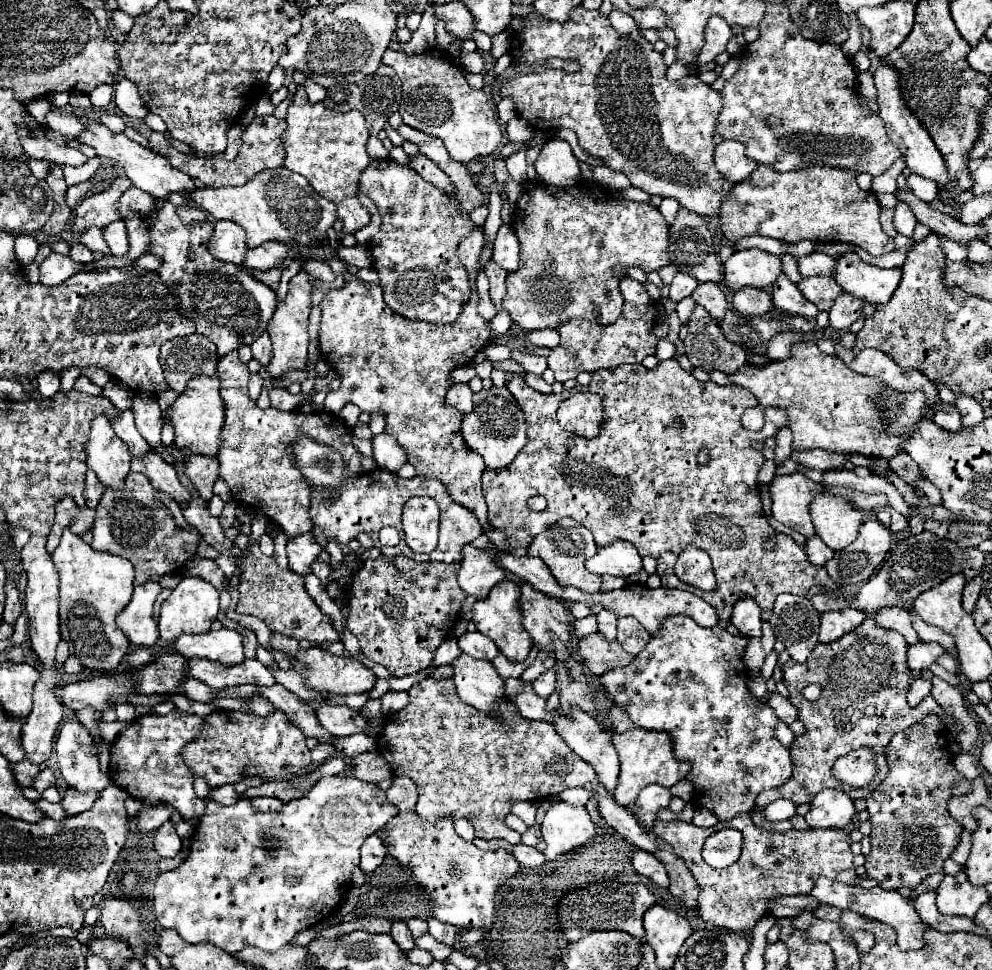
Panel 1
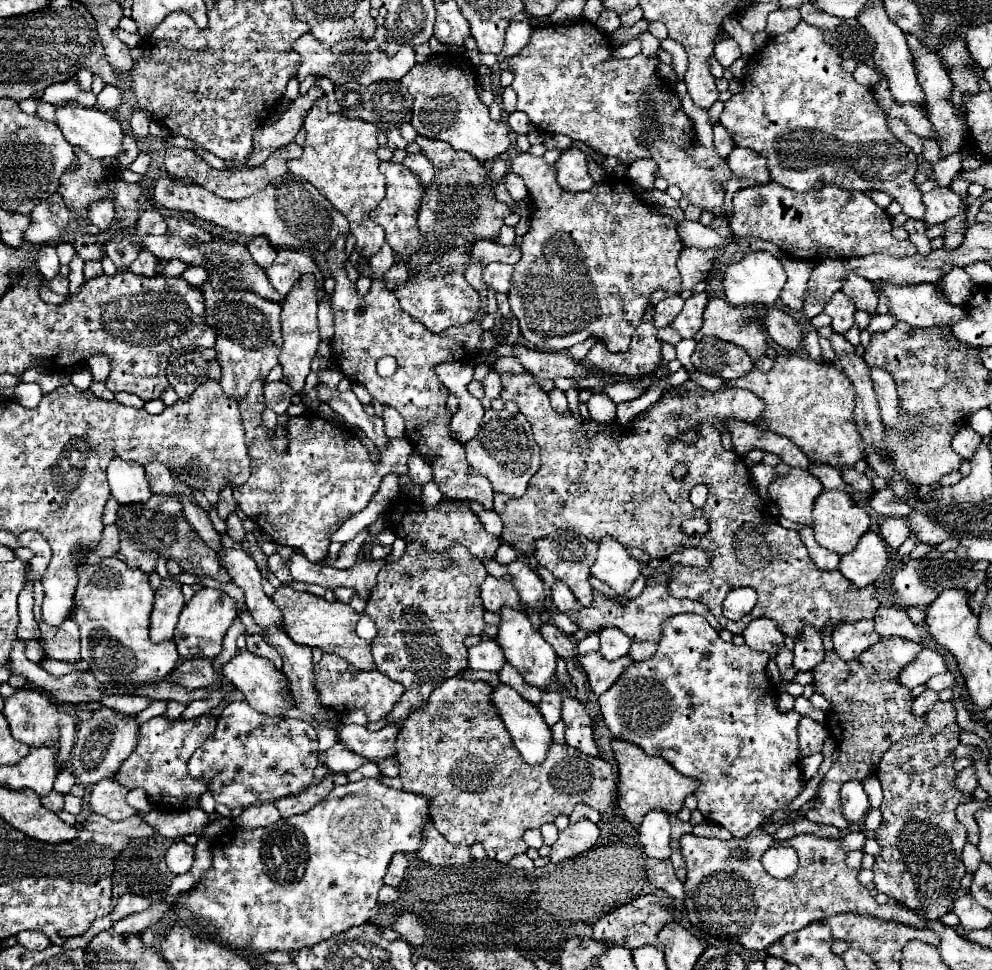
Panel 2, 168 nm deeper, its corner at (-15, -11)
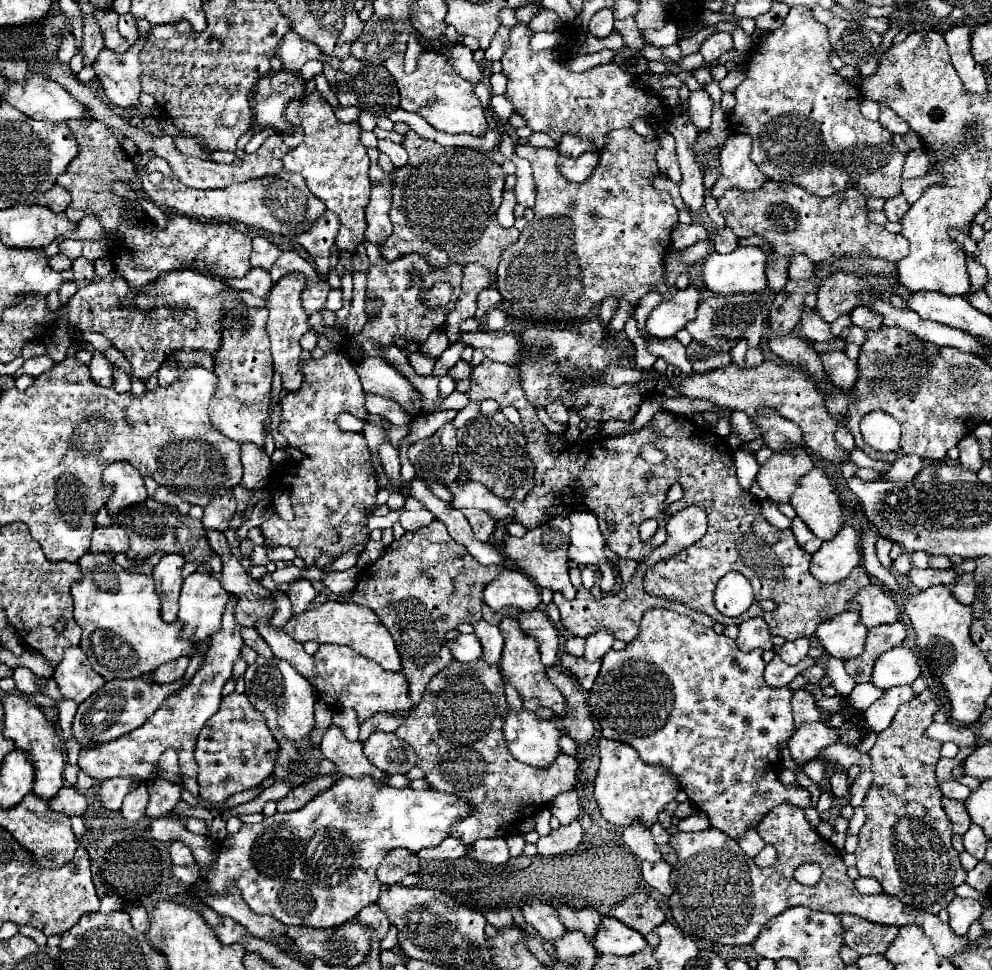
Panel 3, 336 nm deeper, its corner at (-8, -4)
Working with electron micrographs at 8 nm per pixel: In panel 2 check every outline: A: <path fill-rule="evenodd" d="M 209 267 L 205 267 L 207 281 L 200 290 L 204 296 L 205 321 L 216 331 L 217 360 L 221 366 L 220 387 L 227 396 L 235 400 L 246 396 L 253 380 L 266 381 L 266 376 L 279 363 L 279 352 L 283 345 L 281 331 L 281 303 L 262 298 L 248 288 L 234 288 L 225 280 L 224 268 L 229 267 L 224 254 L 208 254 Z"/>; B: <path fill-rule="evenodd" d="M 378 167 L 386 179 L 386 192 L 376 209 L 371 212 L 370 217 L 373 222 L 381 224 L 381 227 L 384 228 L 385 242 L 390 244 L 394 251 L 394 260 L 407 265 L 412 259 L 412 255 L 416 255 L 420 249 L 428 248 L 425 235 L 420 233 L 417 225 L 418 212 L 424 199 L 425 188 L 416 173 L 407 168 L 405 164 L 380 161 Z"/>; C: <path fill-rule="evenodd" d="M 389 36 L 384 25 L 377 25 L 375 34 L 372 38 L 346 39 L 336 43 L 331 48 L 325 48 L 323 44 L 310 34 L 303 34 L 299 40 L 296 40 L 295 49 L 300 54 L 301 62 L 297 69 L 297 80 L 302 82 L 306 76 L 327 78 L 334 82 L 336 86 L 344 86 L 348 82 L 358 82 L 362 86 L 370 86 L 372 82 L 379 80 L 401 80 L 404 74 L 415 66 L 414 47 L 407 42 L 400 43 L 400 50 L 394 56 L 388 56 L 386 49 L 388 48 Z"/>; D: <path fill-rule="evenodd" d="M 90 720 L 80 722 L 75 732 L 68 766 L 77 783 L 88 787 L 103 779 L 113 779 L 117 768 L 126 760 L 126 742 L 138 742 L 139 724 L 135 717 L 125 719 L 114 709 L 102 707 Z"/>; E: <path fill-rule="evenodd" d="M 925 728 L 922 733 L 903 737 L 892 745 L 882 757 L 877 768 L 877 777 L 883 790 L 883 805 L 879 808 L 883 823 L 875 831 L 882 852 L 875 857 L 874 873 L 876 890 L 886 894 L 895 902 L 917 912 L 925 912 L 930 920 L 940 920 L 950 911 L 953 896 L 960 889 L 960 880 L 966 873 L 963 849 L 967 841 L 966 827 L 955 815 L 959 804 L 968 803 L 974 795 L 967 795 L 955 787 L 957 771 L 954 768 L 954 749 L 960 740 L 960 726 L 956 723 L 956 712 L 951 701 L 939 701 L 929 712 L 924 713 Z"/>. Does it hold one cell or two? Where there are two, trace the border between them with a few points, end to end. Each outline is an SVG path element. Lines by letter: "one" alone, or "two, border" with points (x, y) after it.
A: one
B: one
C: one
D: one
E: one

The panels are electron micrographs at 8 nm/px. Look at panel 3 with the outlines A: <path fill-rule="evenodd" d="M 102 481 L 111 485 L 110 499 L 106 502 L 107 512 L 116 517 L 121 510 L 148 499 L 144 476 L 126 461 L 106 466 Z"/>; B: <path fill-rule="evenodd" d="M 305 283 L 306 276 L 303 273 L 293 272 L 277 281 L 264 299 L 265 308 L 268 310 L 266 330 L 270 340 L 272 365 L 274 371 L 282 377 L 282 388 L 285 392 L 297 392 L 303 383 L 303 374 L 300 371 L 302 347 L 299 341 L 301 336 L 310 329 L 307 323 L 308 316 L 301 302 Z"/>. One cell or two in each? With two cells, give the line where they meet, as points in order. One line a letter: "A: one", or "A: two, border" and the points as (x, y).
A: one
B: one

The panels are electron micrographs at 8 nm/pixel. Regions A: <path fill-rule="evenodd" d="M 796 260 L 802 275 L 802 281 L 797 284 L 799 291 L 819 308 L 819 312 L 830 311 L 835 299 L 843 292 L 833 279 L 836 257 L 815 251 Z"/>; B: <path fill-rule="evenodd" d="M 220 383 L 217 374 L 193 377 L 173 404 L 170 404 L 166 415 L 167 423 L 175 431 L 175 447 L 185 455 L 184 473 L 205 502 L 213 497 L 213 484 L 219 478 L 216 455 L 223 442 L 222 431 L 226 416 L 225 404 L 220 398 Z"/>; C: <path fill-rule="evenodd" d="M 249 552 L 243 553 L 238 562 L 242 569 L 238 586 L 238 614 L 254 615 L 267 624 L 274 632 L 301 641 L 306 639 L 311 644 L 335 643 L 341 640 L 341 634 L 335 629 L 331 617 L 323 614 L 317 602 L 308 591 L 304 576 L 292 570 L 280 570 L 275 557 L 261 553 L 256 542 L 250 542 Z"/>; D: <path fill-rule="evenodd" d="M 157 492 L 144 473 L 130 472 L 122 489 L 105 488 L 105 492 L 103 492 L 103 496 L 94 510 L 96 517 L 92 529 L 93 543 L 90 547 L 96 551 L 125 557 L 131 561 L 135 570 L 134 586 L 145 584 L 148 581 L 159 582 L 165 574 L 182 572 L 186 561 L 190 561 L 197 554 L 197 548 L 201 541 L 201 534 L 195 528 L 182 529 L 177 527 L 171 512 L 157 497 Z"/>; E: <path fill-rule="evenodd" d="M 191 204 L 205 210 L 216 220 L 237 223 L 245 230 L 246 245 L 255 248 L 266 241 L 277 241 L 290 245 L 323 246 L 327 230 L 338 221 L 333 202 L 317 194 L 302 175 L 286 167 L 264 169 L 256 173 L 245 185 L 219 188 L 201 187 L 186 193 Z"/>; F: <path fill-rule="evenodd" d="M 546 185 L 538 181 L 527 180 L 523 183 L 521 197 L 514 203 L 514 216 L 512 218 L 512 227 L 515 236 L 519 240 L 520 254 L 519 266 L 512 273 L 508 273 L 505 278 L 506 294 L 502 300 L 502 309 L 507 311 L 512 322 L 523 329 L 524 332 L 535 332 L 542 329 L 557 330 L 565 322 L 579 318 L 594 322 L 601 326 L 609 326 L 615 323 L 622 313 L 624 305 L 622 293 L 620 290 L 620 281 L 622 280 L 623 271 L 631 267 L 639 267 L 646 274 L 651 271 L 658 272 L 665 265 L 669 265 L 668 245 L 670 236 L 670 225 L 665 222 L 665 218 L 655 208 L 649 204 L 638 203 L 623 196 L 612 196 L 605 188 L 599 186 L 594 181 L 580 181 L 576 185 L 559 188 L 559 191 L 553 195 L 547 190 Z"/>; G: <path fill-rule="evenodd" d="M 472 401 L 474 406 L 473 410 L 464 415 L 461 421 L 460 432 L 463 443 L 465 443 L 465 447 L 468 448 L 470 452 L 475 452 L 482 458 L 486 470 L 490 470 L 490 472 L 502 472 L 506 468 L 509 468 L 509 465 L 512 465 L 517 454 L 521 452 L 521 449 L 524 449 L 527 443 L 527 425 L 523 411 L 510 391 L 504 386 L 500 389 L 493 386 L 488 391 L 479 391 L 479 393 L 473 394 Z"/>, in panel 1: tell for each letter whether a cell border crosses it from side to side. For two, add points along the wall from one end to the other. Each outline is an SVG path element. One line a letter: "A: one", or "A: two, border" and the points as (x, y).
A: two, border (832, 277), (820, 274), (802, 278)
B: two, border (185, 455), (203, 454), (215, 456)
C: one
D: one
E: one
F: one
G: one

